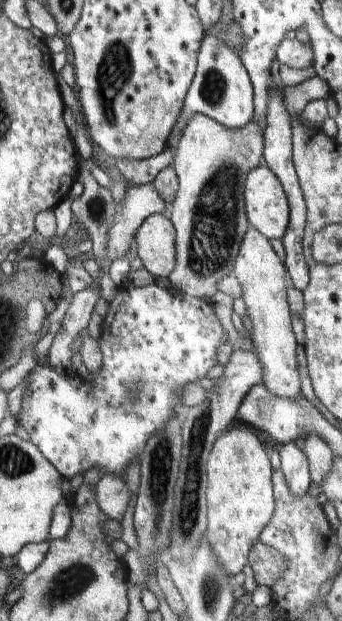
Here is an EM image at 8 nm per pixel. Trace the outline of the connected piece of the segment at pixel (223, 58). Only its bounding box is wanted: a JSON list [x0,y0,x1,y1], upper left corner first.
[175,35,254,131]

